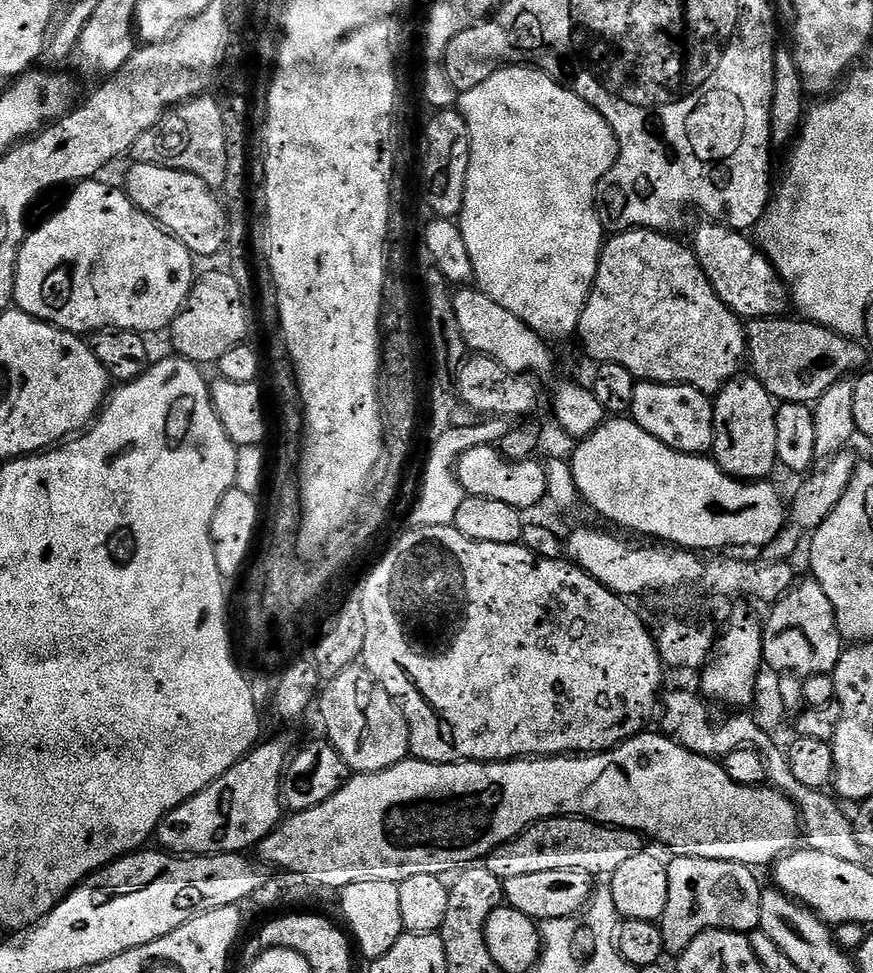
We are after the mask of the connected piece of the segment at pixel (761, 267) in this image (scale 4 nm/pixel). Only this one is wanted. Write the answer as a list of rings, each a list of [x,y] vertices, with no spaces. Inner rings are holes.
[[[703,222],[690,239],[690,247],[698,258],[714,294],[726,302],[735,316],[741,318],[780,318],[790,308],[790,289],[767,256],[743,231],[730,230],[727,224]]]

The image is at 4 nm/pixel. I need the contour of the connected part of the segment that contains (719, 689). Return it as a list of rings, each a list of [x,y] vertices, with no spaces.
[[[740,602],[737,604],[740,604],[740,605],[738,605],[737,608],[734,609],[733,612],[729,614],[728,621],[726,621],[724,624],[724,629],[722,629],[721,632],[718,632],[718,635],[715,637],[714,651],[713,651],[708,663],[704,665],[702,671],[699,673],[699,676],[701,675],[700,676],[700,688],[698,687],[699,695],[701,697],[703,697],[703,699],[705,701],[711,702],[713,705],[715,705],[714,703],[716,703],[716,704],[721,704],[721,706],[724,708],[728,708],[728,709],[724,709],[724,710],[744,710],[749,707],[747,704],[750,703],[751,700],[754,699],[756,696],[756,679],[758,679],[760,676],[760,668],[763,669],[765,667],[764,626],[763,626],[761,617],[759,617],[759,618],[756,617],[755,614],[752,613],[751,610],[748,609],[746,605],[744,605],[747,603]]]

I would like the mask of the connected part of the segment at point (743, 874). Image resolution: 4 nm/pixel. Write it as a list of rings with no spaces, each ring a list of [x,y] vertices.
[[[673,855],[667,861],[668,881],[670,890],[666,898],[666,910],[662,914],[659,926],[662,929],[662,942],[665,953],[679,954],[702,934],[711,928],[721,928],[727,932],[742,932],[751,934],[760,926],[760,894],[762,884],[756,881],[756,876],[751,867],[738,862],[726,862],[725,860],[707,860],[706,858],[694,858],[693,856]]]

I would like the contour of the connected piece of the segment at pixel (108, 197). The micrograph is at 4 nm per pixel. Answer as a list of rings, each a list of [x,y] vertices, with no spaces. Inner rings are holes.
[[[93,178],[75,185],[69,191],[72,193],[69,194],[68,201],[41,228],[36,228],[33,232],[31,229],[25,235],[24,242],[20,245],[20,253],[16,259],[16,277],[14,278],[14,290],[12,291],[15,307],[34,318],[44,320],[47,324],[53,324],[55,328],[60,328],[63,332],[91,334],[109,328],[121,328],[122,330],[130,330],[141,334],[160,332],[163,328],[165,331],[171,325],[173,318],[184,309],[184,303],[187,302],[188,296],[192,292],[192,286],[198,279],[197,261],[194,259],[192,251],[186,246],[182,246],[182,242],[178,242],[178,238],[174,238],[172,233],[152,221],[141,208],[136,208],[123,187],[111,188],[110,185],[103,184],[102,181],[103,179]]]

